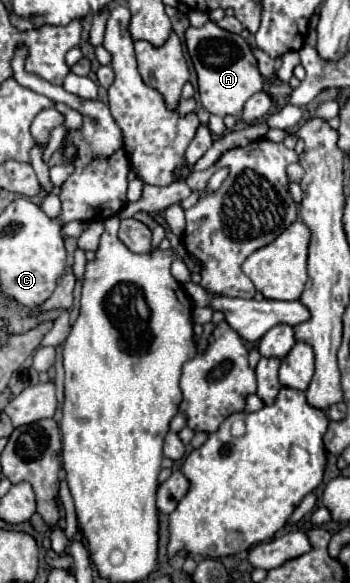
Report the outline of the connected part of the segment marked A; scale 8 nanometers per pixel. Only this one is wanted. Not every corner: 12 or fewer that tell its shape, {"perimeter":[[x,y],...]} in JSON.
{"perimeter":[[213,21],[185,33],[201,105],[239,115],[263,89],[249,43]]}

